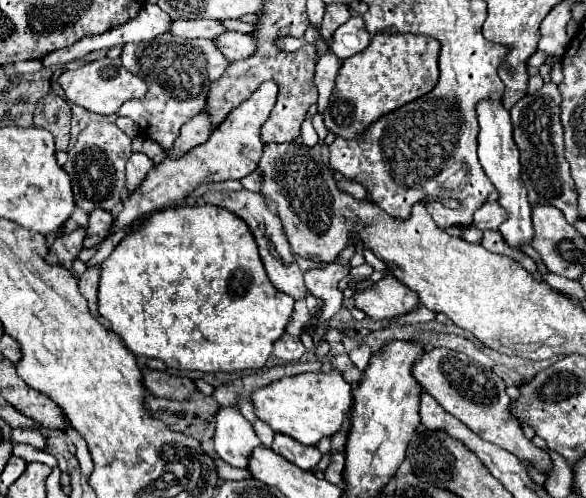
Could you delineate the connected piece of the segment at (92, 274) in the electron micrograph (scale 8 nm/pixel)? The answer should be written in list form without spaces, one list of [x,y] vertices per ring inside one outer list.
[[[89,266],[85,270],[83,276],[79,276],[79,290],[81,294],[87,298],[89,302],[89,310],[95,318],[99,318],[99,312],[97,312],[97,288],[99,288],[99,274],[101,274],[101,268],[99,266]]]

